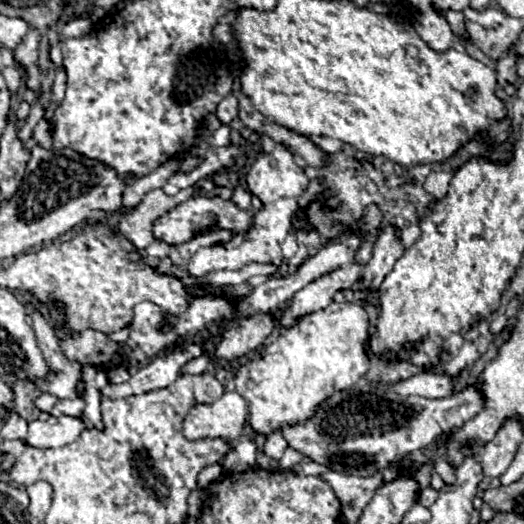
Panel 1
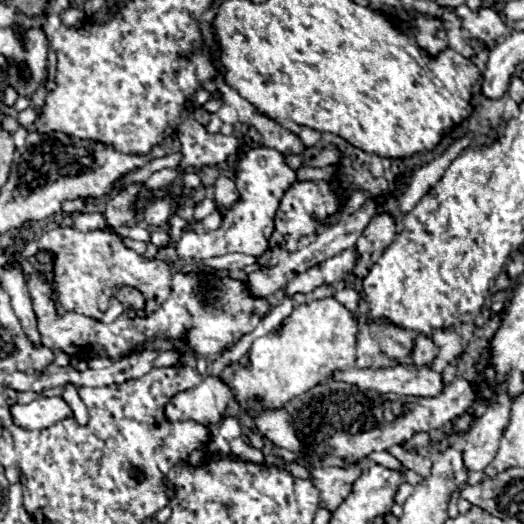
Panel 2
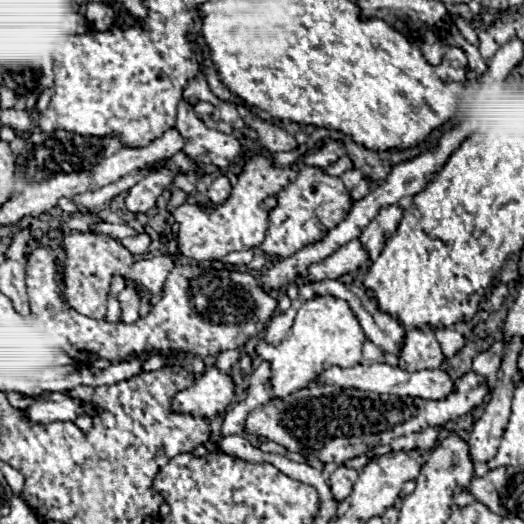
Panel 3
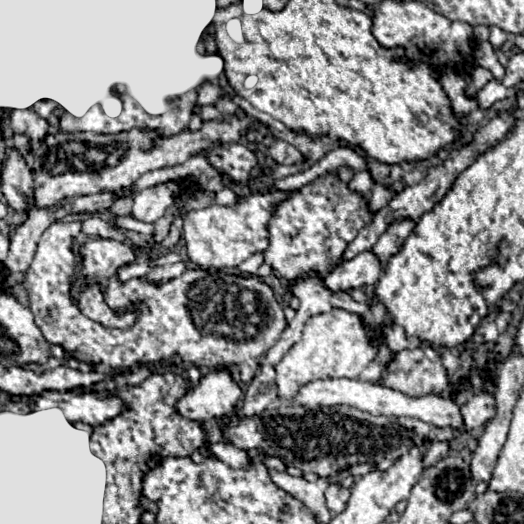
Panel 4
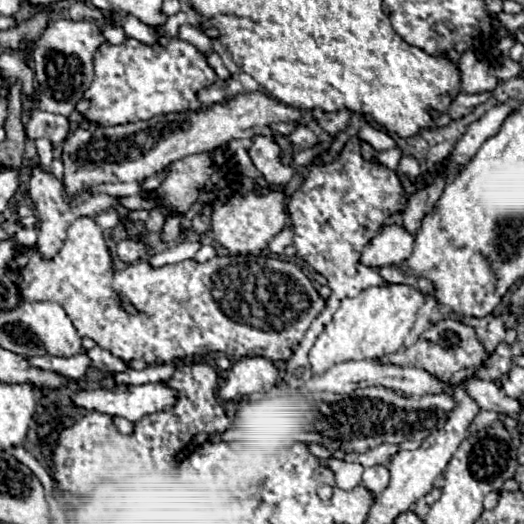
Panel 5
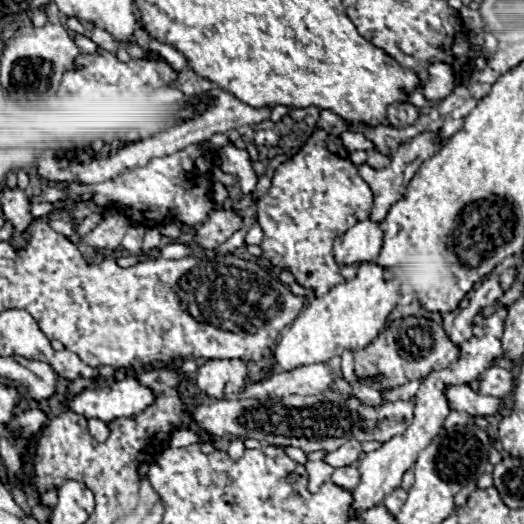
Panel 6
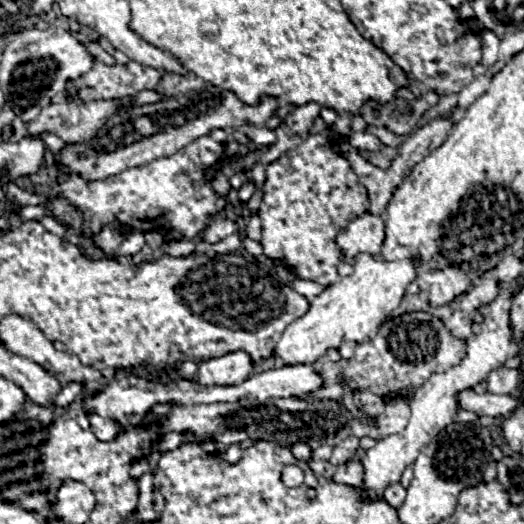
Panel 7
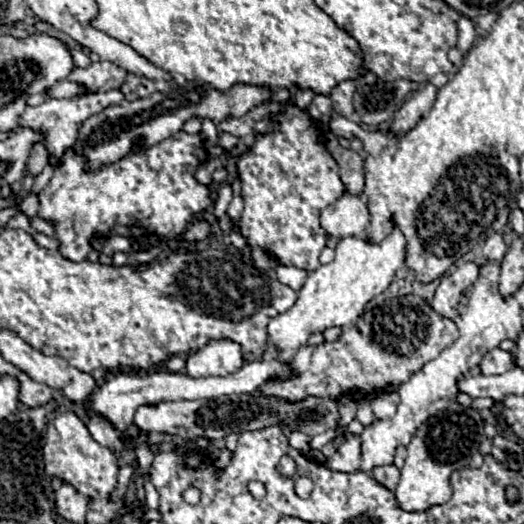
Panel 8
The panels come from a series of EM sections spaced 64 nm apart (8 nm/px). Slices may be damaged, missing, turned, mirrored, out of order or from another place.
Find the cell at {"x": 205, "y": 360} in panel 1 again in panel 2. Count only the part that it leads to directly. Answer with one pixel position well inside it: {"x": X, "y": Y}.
{"x": 165, "y": 359}

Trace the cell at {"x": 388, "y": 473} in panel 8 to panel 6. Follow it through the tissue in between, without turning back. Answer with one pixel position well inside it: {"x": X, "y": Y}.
{"x": 394, "y": 503}

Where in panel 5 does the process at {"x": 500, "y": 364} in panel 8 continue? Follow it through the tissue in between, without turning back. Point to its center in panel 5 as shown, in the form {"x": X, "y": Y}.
{"x": 520, "y": 382}

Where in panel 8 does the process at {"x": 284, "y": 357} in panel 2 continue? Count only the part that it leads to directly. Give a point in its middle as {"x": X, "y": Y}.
{"x": 335, "y": 294}

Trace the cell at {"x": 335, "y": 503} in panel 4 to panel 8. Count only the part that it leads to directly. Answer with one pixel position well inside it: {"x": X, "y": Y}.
{"x": 347, "y": 459}

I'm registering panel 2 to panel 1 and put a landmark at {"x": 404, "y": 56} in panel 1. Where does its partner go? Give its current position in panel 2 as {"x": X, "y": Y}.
{"x": 397, "y": 53}

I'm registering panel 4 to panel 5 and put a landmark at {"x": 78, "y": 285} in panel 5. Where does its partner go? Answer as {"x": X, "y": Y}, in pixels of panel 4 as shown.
{"x": 50, "y": 289}

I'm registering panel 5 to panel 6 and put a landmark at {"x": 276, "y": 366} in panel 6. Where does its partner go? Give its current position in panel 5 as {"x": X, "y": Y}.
{"x": 308, "y": 364}

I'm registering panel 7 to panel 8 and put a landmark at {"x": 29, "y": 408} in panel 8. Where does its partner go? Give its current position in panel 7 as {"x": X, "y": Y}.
{"x": 39, "y": 404}

